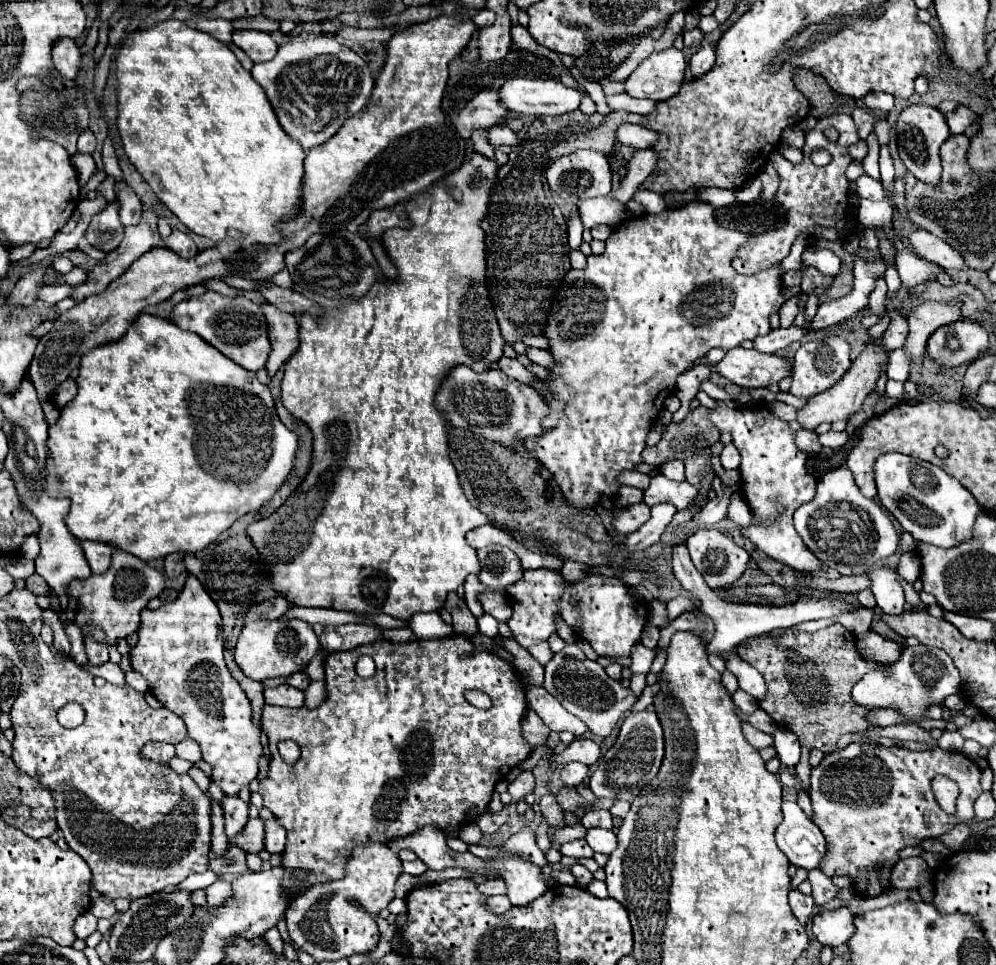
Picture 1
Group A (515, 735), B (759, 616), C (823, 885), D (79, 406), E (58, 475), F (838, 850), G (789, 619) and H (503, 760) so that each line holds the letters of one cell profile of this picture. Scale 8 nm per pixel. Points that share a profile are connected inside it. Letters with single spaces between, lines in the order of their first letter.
A H
B G
C
D E
F

